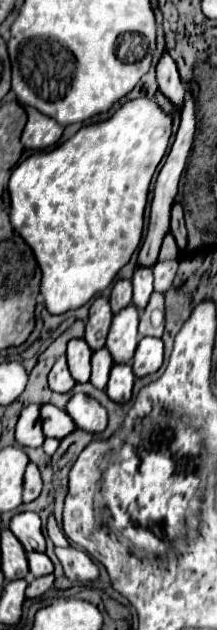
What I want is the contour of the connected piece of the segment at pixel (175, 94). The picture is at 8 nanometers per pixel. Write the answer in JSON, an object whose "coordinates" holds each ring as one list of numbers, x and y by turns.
{"coordinates":[[165,53,157,65,157,83,159,89,163,91,163,95,167,95,177,107,183,105,183,97,185,97,185,87,181,83,181,77,177,73,177,65,175,61,169,57,169,53]]}

